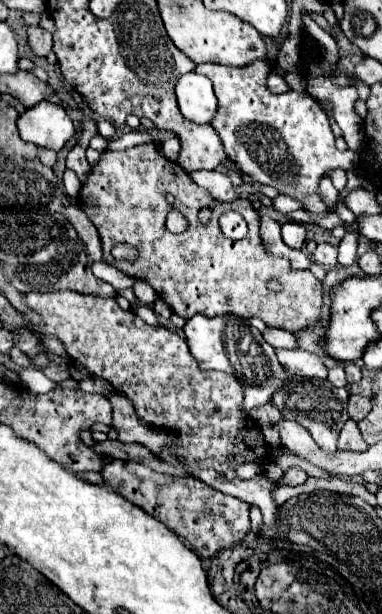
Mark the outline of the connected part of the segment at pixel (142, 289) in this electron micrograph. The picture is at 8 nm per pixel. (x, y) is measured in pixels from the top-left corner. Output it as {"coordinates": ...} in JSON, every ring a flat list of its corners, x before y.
{"coordinates":[[135,280,133,292,135,292,137,302,141,302,141,304,147,304,149,306,149,304,153,304,157,300,157,292,153,292,151,284,145,282,145,280]]}

